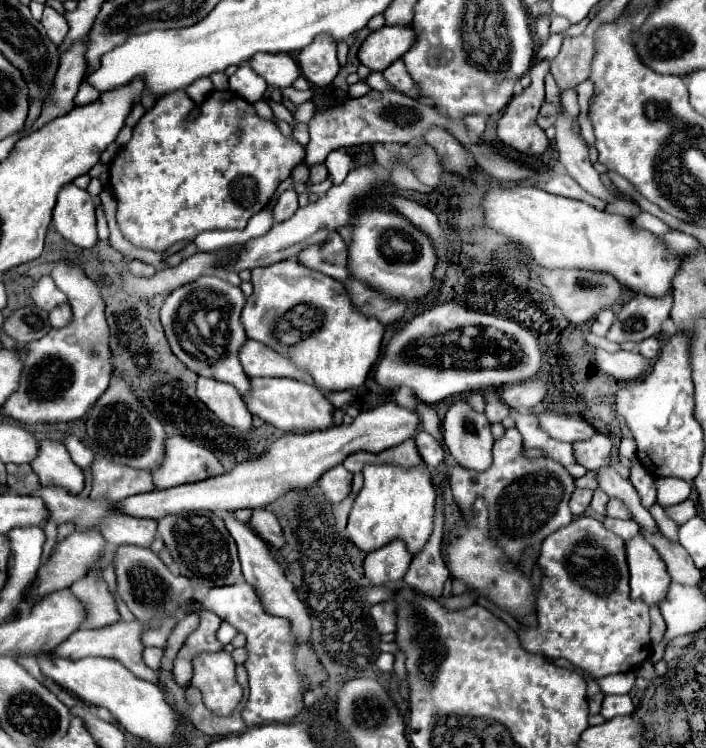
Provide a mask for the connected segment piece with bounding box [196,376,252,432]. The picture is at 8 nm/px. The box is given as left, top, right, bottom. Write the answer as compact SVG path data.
M200 376L196 382L196 396L228 426L238 428L238 432L252 430L252 414L246 408L244 398L232 384L218 382Z

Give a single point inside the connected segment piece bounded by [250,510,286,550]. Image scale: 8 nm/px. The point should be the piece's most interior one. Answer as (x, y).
(264, 523)

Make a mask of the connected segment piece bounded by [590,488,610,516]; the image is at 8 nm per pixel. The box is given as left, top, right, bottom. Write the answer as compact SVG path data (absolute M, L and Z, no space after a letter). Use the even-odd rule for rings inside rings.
M596 488L594 490L594 498L592 498L592 502L590 502L590 506L592 506L592 510L594 512L598 512L600 516L604 514L604 510L606 510L606 504L608 504L608 494L604 494L604 490L600 490L600 488Z

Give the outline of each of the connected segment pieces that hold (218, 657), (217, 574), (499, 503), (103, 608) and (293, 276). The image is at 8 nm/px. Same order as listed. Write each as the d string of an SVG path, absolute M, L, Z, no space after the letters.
M228 652L196 654L190 686L202 692L204 706L216 716L230 716L242 700L242 686L234 678L234 660Z
M184 510L180 514L168 514L158 520L158 536L164 540L164 546L172 554L182 576L192 582L214 588L228 586L242 580L240 560L236 552L236 542L228 534L222 518L210 510Z
M508 428L502 438L494 442L492 466L484 472L468 470L464 466L450 468L450 488L460 514L470 516L476 498L484 498L488 506L488 536L510 558L520 556L530 546L540 546L542 540L568 526L572 512L568 500L574 492L574 478L568 470L552 458L528 458L524 456L522 436L514 428Z
M90 570L84 578L76 580L70 586L70 592L86 608L86 620L82 624L84 628L102 628L120 620L116 600L98 570Z
M290 258L252 270L252 286L254 292L246 298L242 310L248 338L272 346L298 366L304 366L324 392L352 390L364 384L380 354L384 326L356 308L342 282Z

